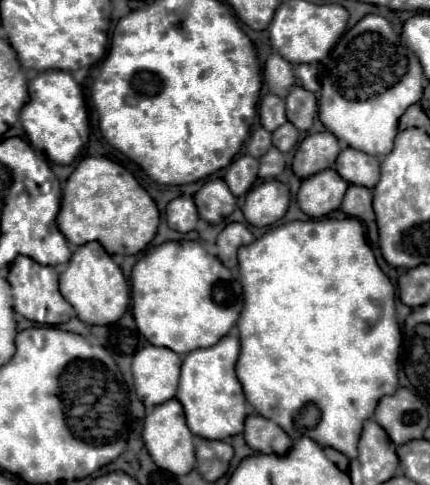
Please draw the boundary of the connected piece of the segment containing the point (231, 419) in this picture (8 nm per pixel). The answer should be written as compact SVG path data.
M226 335L212 347L196 349L186 355L180 373L176 399L182 403L190 431L204 439L230 439L242 433L246 419L246 397L236 377L236 361L240 357L238 337Z

